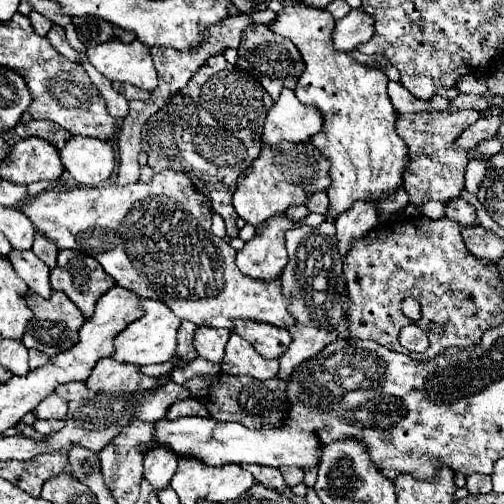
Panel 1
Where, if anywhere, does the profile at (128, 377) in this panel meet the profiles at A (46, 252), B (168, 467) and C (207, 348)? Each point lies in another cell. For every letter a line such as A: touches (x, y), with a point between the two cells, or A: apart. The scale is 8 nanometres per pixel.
A: apart
B: apart
C: apart

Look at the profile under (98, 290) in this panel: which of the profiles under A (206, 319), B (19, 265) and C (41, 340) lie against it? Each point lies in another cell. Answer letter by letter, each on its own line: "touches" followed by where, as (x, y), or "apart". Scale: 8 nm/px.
A: touches (94, 259)
B: touches (49, 280)
C: touches (72, 301)

